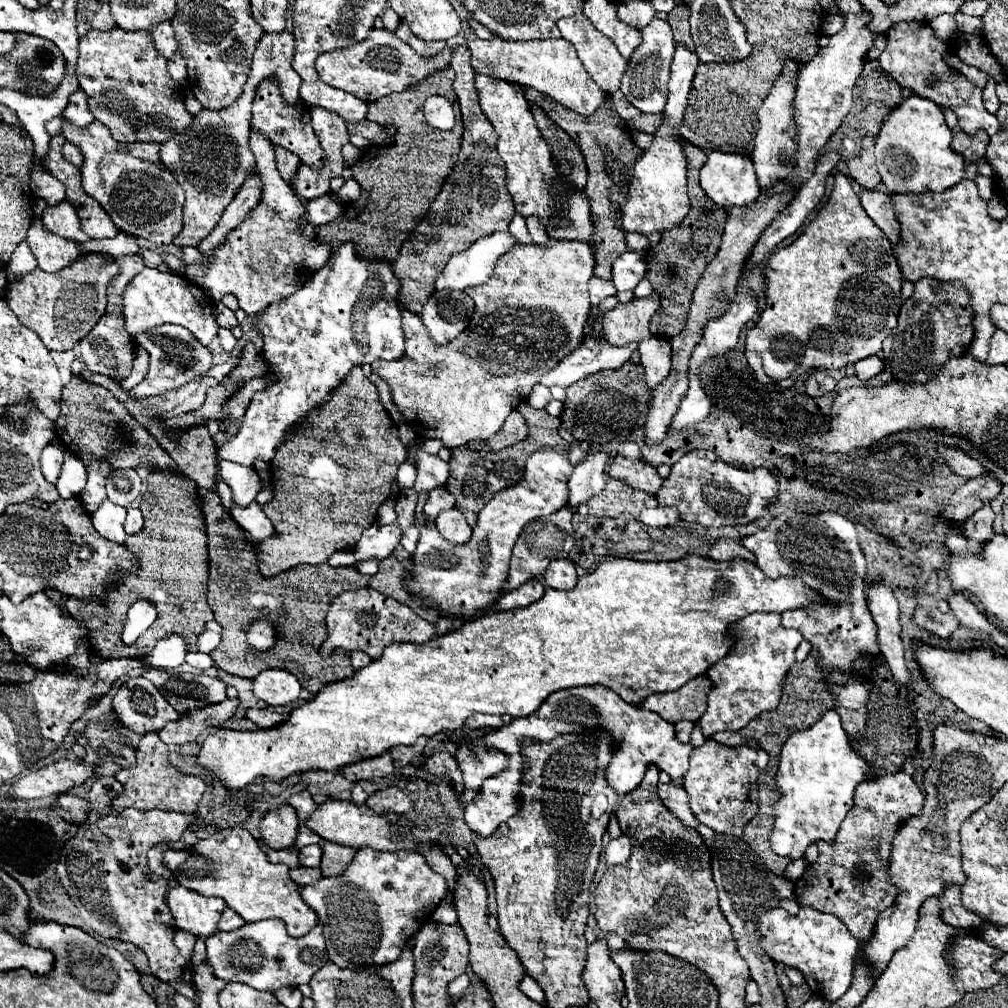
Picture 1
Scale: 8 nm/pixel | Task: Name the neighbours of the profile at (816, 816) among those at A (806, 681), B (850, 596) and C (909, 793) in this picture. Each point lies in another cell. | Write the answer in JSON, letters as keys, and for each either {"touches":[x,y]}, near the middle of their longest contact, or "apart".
{"A":{"touches":[805,728]},"B":{"touches":[841,722]},"C":{"touches":[846,813]}}

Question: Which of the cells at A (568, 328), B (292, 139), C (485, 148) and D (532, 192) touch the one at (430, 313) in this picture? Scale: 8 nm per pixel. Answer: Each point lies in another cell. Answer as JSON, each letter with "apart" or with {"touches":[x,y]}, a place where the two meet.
{"A":{"touches":[459,334]},"B":"apart","C":{"touches":[426,302]},"D":"apart"}

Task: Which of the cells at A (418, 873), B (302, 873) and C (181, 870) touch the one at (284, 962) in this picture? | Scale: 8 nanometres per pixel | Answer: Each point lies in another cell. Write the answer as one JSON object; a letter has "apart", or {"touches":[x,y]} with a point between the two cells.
{"A":{"touches":[324,940]},"B":"apart","C":{"touches":[272,918]}}

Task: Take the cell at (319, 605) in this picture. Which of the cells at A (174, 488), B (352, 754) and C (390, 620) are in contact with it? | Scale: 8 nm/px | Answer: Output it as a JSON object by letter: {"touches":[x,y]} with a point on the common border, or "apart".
{"A":{"touches":[208,553]},"B":{"touches":[335,681]},"C":{"touches":[330,605]}}

